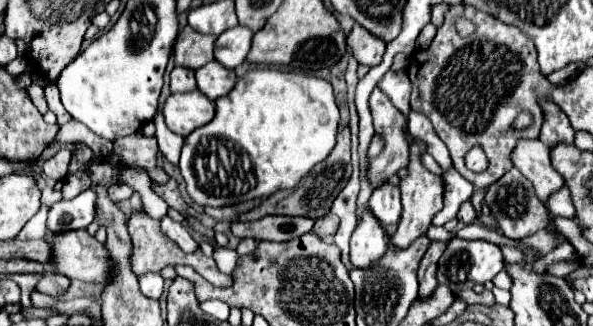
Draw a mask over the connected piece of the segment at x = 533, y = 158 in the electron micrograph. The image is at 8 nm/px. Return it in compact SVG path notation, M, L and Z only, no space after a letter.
M523 139L513 153L513 165L533 183L537 199L547 207L547 199L557 193L565 181L553 169L549 159L551 149L539 139Z

